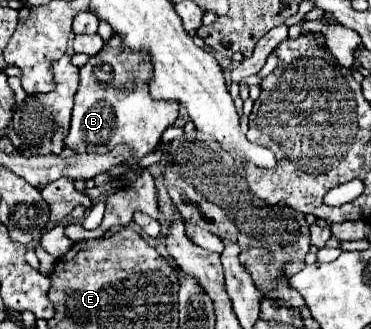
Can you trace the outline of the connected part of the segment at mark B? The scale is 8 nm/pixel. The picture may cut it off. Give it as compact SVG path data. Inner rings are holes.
M112 35L102 51L88 59L80 69L80 89L74 97L72 125L66 137L66 147L74 153L106 153L118 143L126 143L136 151L136 161L152 153L160 143L162 133L178 117L176 101L154 101L148 91L148 75L152 63L140 51L128 51L120 43L120 35Z

